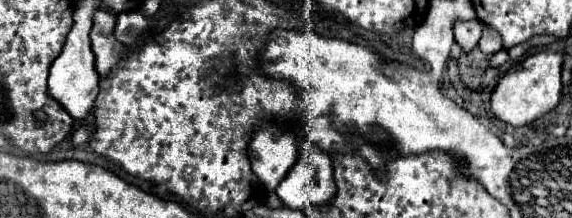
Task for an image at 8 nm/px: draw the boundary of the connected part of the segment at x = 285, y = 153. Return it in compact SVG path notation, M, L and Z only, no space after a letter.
M268 126L256 130L252 136L248 156L254 174L266 186L266 190L272 192L298 160L298 146L292 134Z

